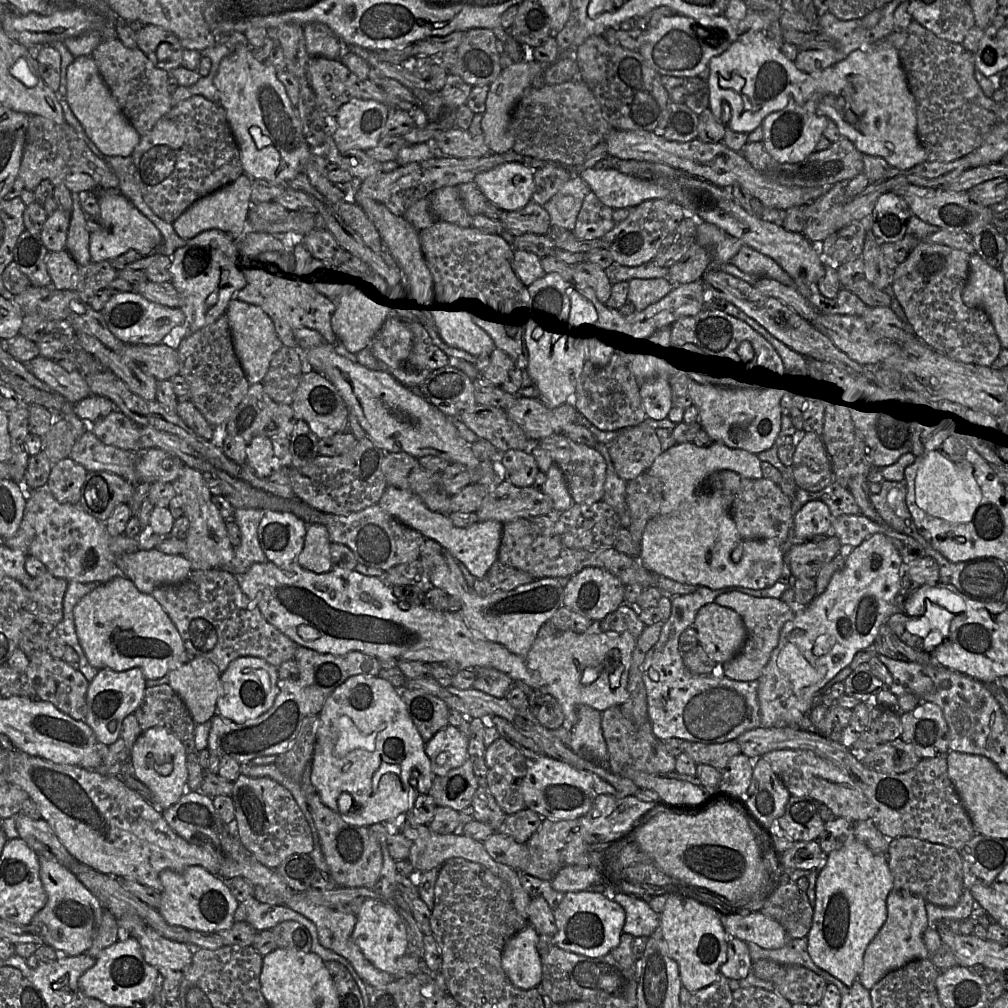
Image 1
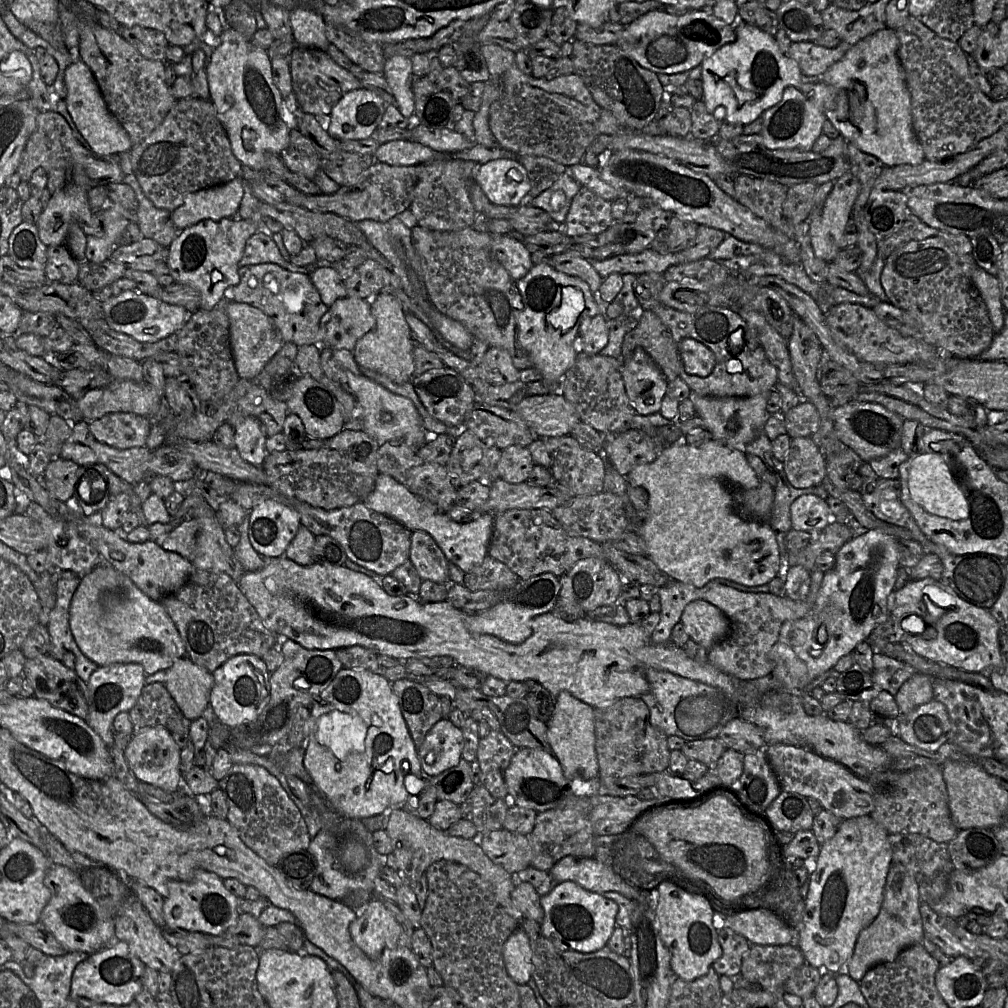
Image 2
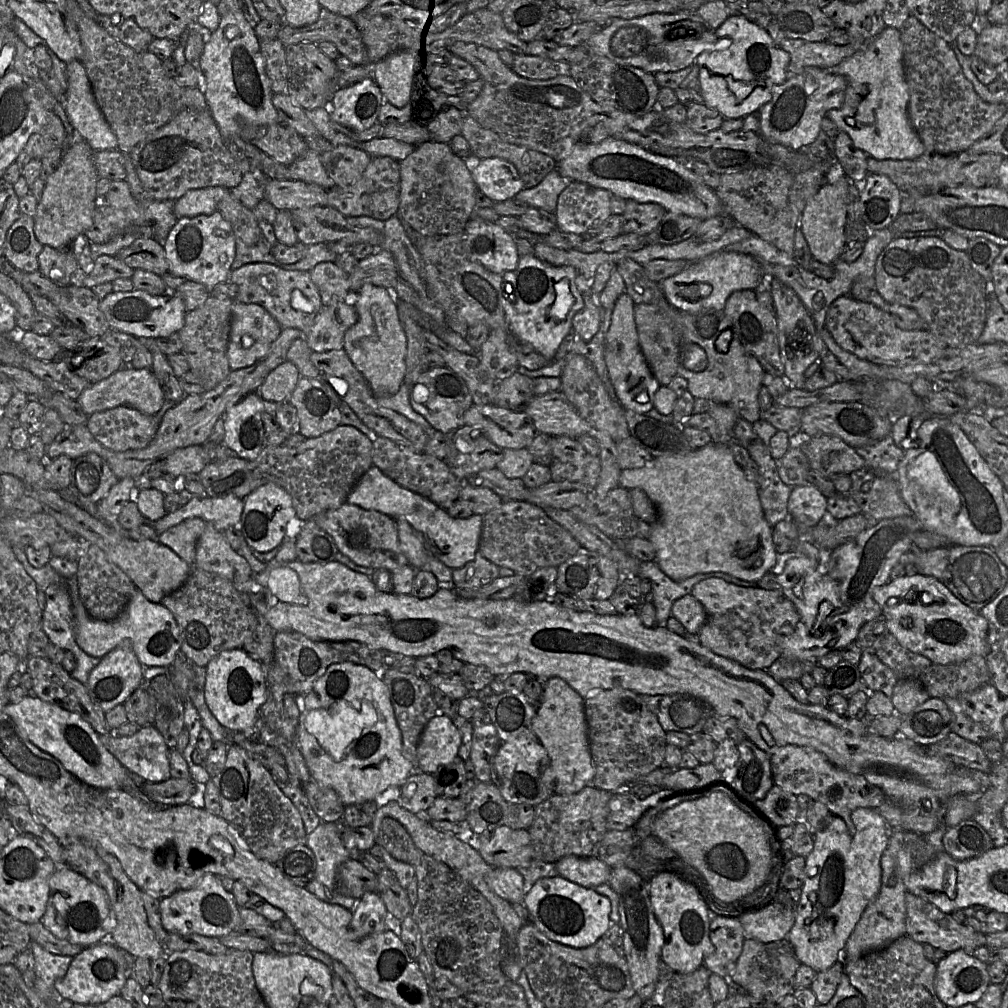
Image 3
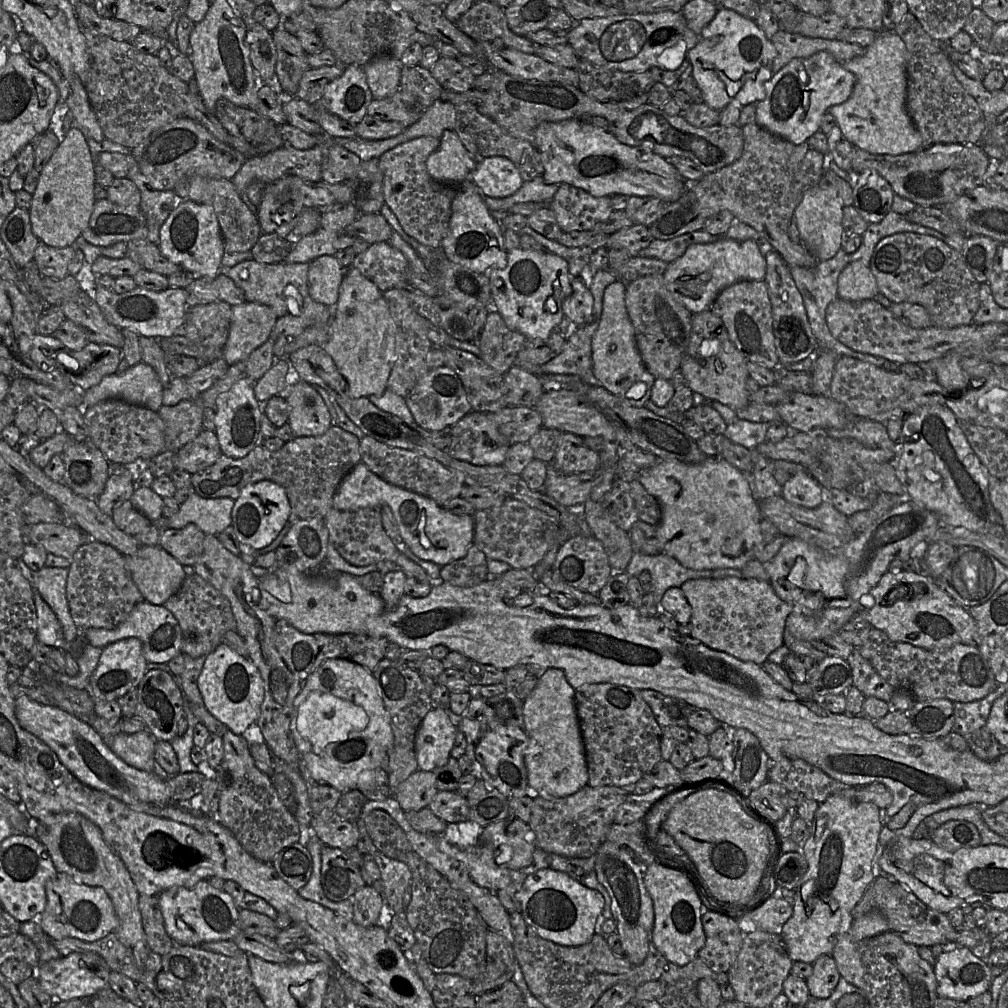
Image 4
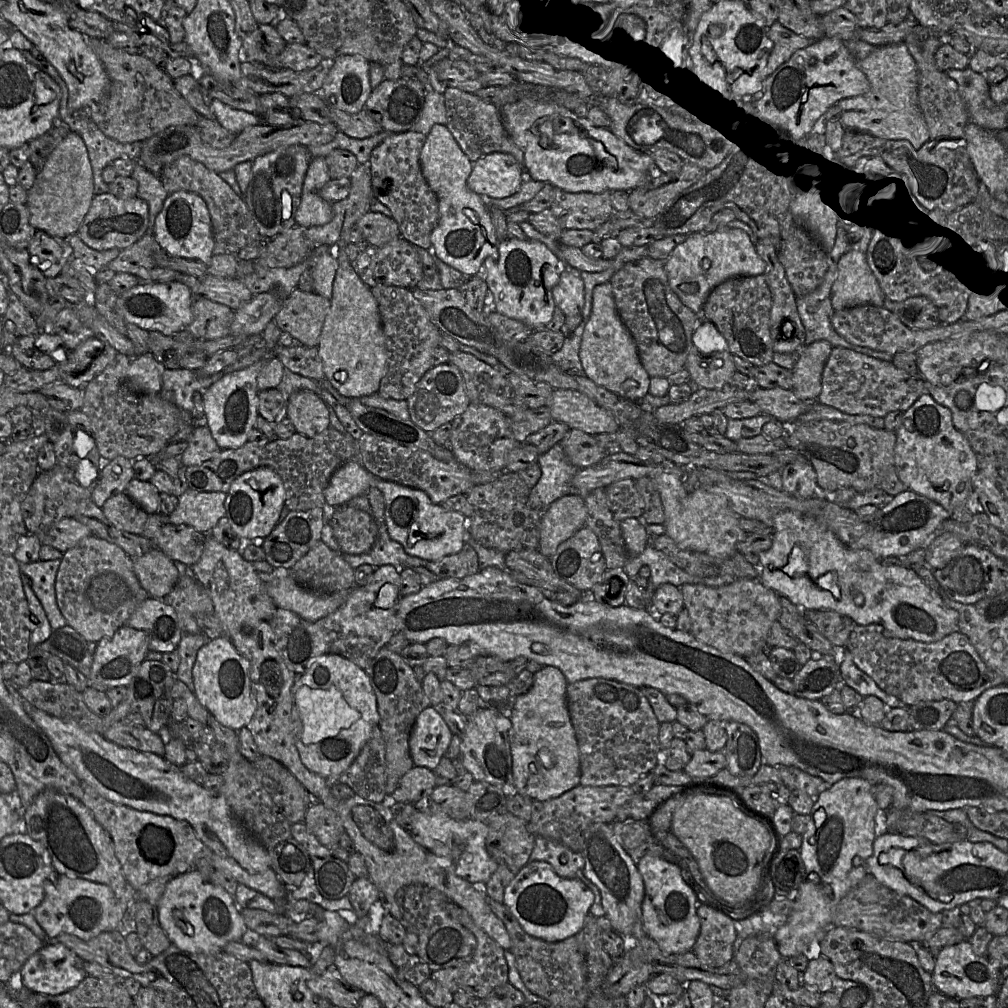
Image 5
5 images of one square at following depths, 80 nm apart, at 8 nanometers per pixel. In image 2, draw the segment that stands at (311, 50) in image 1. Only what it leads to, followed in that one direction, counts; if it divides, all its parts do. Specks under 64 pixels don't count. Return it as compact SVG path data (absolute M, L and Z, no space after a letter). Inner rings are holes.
M305 5L295 7L290 10L290 22L298 46L323 51L329 47L327 22L314 8Z

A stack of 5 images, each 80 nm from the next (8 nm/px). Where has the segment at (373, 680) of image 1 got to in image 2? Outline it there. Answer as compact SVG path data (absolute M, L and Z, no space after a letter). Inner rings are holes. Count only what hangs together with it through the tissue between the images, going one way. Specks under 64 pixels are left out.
M360 669L340 670L310 706L308 737L303 746L304 765L314 788L331 807L349 819L361 820L403 807L410 794L404 779L408 774L427 778L422 771L418 749L401 712L391 682L383 675Z

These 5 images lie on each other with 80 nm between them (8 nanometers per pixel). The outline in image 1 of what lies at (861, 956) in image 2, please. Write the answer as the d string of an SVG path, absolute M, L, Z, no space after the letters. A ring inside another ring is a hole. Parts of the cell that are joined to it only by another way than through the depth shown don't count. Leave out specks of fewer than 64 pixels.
M891 890L886 900L887 918L864 953L863 967L858 976L858 981L865 988L870 990L887 973L906 965L910 961L930 958L931 953L923 941L923 934L928 928L925 903L923 898L908 891Z

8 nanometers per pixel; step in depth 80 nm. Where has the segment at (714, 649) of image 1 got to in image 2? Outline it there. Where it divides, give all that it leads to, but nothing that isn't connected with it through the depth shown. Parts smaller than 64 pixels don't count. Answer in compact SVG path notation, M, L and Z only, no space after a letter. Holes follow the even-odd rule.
M694 600L684 609L680 622L695 642L708 650L726 638L730 631L730 621L713 604L705 600Z

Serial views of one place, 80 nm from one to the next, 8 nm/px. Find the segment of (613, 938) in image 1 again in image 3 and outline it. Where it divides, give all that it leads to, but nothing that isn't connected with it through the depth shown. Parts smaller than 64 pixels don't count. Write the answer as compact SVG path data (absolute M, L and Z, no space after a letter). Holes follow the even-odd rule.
M561 876L537 880L523 899L531 923L549 940L581 949L594 945L611 924L609 899Z

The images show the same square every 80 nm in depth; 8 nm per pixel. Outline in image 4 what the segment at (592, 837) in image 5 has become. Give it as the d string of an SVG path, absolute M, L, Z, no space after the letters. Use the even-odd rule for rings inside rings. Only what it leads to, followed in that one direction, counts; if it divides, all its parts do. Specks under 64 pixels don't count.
M605 840L594 855L593 871L611 898L612 919L624 956L633 966L638 966L649 952L654 923L653 903L643 882L643 867L625 849Z

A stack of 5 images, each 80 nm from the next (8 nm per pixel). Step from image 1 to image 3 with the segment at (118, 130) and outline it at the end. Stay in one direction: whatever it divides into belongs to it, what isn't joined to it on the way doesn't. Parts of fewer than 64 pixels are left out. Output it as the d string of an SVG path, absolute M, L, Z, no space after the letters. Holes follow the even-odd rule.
M69 62L66 74L65 110L73 127L93 151L117 149L117 137L96 102L83 63Z

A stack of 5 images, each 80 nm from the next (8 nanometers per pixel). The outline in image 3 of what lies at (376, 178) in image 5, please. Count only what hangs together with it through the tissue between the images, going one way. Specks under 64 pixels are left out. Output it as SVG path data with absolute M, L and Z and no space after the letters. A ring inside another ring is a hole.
M430 140L399 162L401 176L398 213L423 236L462 233L477 209L479 190L468 158L456 155L448 143Z

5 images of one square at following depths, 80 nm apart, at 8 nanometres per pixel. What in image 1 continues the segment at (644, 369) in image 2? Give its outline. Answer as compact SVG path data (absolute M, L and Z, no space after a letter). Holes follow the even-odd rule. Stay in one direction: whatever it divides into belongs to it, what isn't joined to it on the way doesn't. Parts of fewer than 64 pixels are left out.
M664 379L648 380L639 386L643 408L647 417L663 420L673 407L670 384Z

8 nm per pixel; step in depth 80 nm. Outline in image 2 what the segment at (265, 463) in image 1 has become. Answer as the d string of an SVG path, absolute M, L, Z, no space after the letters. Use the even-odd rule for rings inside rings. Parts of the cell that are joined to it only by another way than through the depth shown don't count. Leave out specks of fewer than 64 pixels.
M247 417L234 427L235 448L249 464L262 467L268 454L266 434L261 422L254 417Z

